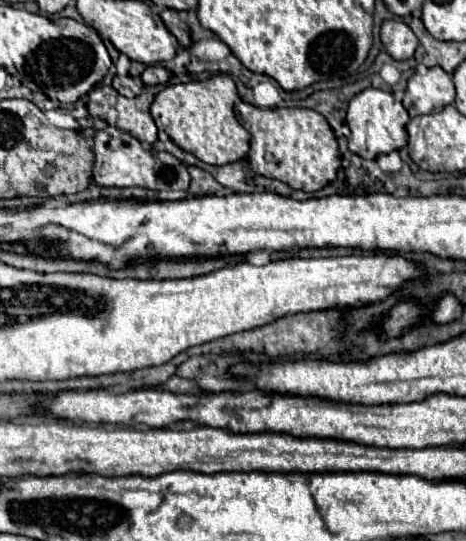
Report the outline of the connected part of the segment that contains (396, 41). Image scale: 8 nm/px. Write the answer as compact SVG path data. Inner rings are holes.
M385 20L381 24L381 42L393 60L409 60L419 46L413 30L397 20Z

